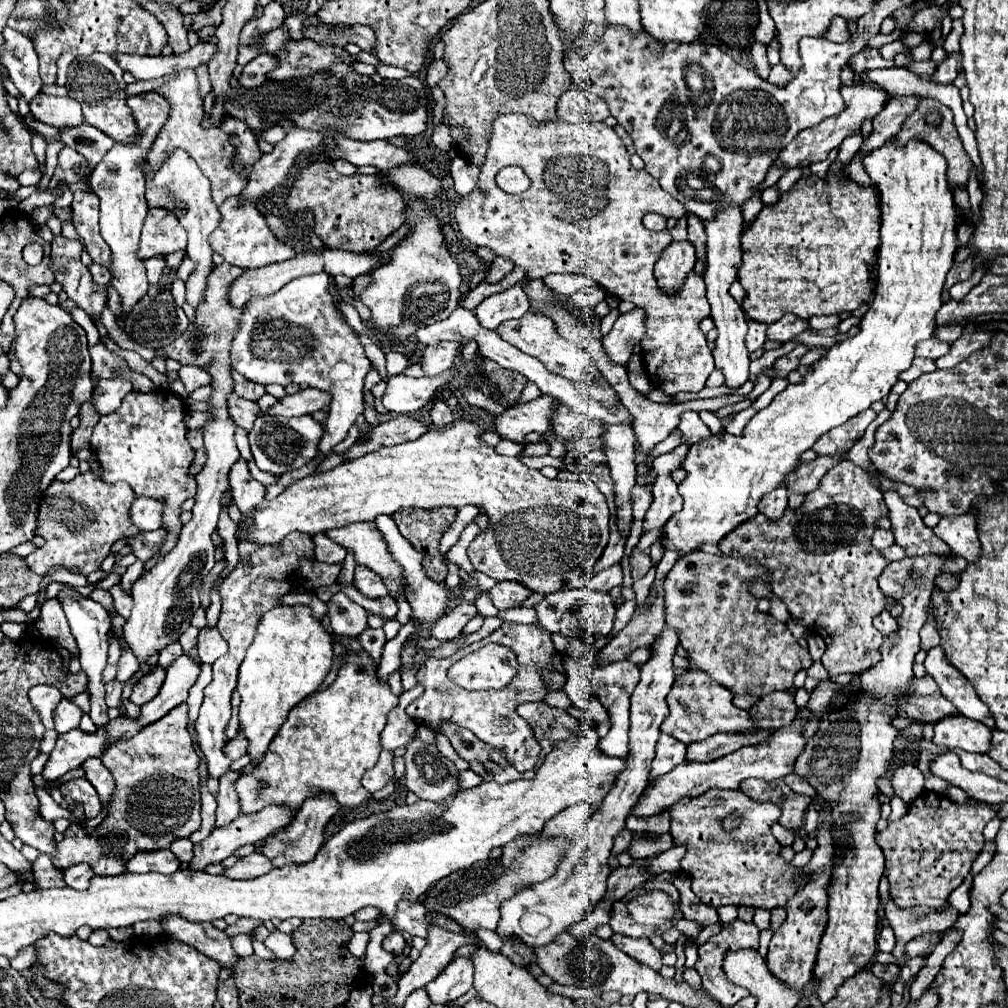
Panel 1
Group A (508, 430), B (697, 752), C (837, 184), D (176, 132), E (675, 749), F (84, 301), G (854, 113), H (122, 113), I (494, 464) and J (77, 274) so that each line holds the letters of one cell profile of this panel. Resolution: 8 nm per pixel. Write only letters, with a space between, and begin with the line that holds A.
A
B
C
D
E
F J
G
H
I

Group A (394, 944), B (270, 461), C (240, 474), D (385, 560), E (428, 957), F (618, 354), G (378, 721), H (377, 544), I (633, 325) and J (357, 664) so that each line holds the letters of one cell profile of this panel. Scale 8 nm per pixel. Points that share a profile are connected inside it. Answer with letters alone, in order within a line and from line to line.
A
B
C
D H
E
F I
G J

